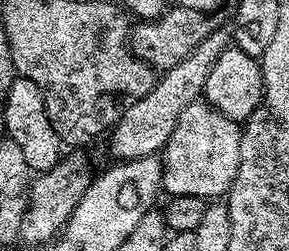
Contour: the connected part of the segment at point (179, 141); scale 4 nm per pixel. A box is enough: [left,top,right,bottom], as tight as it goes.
[161,100,241,199]

